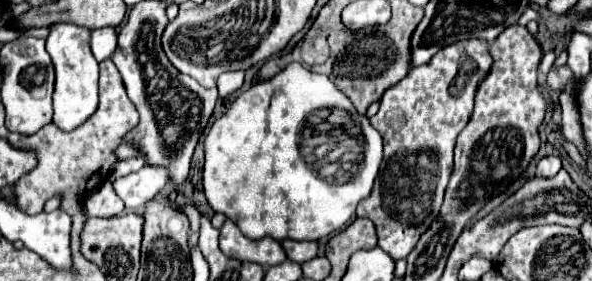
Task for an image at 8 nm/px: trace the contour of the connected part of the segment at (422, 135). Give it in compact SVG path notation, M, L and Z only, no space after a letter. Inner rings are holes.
M481 39L443 47L433 55L429 63L423 67L413 67L403 81L387 89L381 99L379 113L371 117L371 125L383 137L383 161L373 191L367 199L363 199L363 203L359 203L357 215L369 217L375 223L379 239L377 245L393 259L405 259L415 249L415 243L423 231L427 231L429 223L435 221L435 215L439 215L439 207L443 203L443 195L451 177L455 139L473 113L475 91L491 69L491 63L493 59L489 53L489 43L483 43Z

